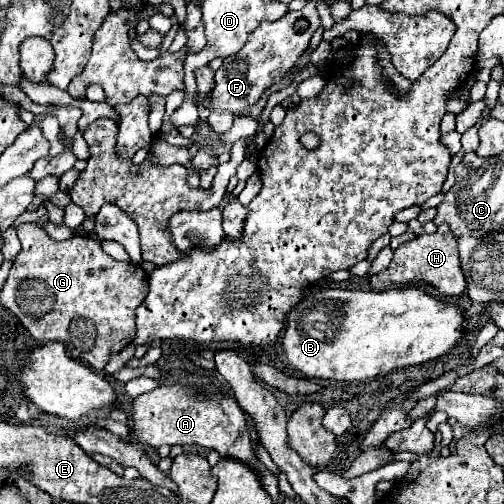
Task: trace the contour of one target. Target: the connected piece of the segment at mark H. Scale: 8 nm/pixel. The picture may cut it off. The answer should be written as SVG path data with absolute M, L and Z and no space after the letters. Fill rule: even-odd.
M440 225L438 231L434 235L418 235L416 239L400 245L394 251L394 257L390 261L390 265L378 273L370 277L370 285L372 289L392 289L392 287L404 287L410 283L428 283L432 285L442 297L454 297L454 295L462 295L466 289L466 281L464 281L464 273L460 269L460 257L458 257L458 243L456 237L452 235L452 231L448 229L448 225Z

